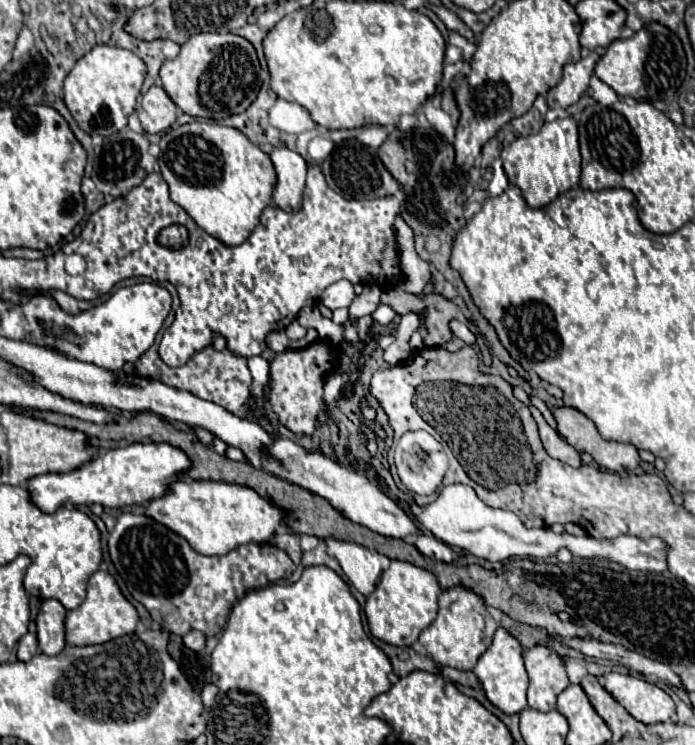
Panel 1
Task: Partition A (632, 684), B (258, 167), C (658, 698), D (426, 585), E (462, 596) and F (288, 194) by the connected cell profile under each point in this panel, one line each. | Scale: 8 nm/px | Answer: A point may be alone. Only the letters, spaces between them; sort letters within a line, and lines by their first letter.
A C
B
D
E
F

